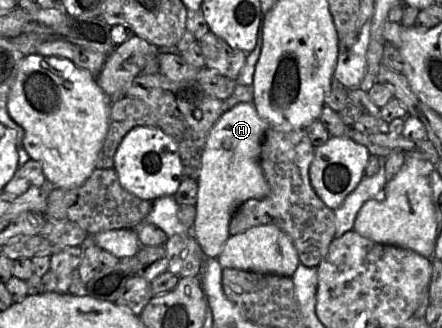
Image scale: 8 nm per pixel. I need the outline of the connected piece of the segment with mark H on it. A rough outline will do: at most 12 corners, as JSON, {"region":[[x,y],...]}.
{"region":[[253,102],[208,134],[191,232],[206,258],[237,207],[269,192],[260,165],[270,125]]}

